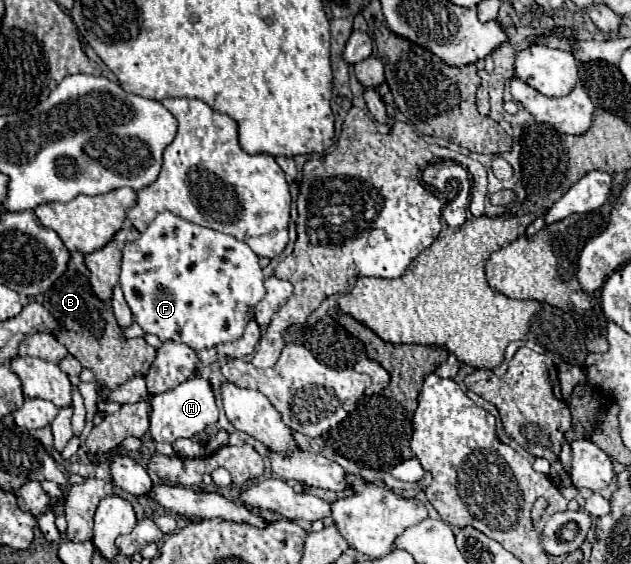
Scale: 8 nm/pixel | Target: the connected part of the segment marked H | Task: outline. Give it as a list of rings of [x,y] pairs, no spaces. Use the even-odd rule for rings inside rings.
[[[190,378],[178,388],[156,394],[150,398],[150,436],[156,442],[174,442],[178,438],[192,438],[194,434],[206,430],[218,422],[218,408],[214,402],[212,388],[202,378]]]

